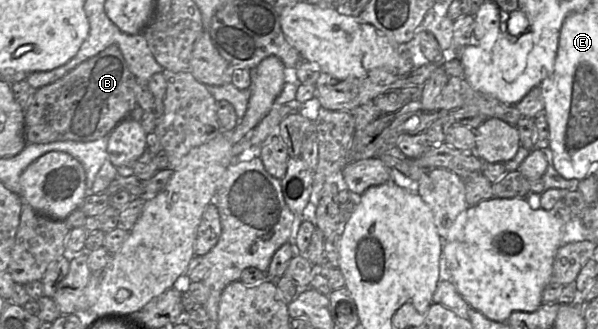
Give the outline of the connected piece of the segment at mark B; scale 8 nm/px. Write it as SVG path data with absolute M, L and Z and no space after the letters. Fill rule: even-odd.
M113 44L83 61L63 77L36 89L24 110L27 143L72 140L87 142L109 136L115 126L137 106L136 78L118 46Z

